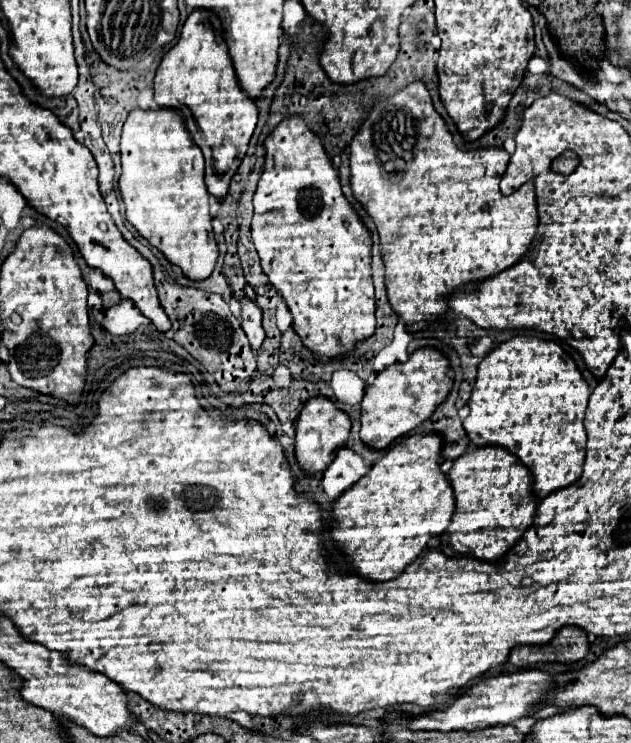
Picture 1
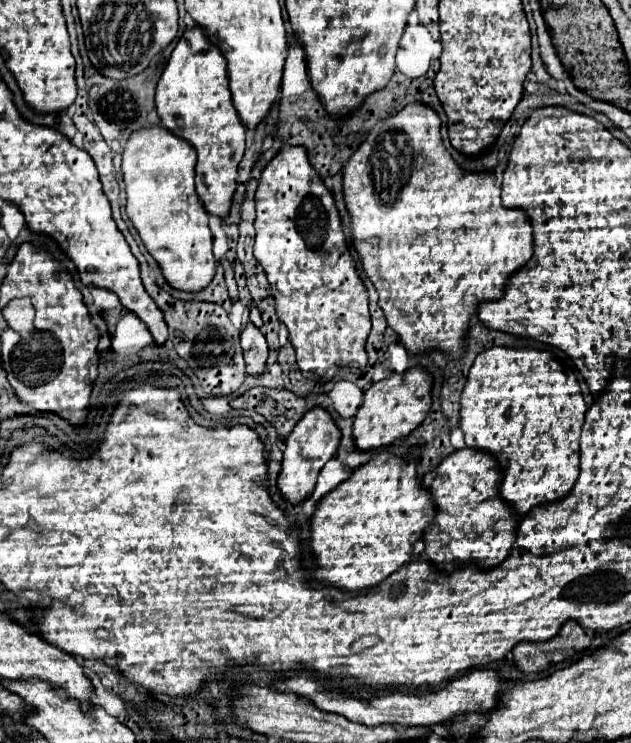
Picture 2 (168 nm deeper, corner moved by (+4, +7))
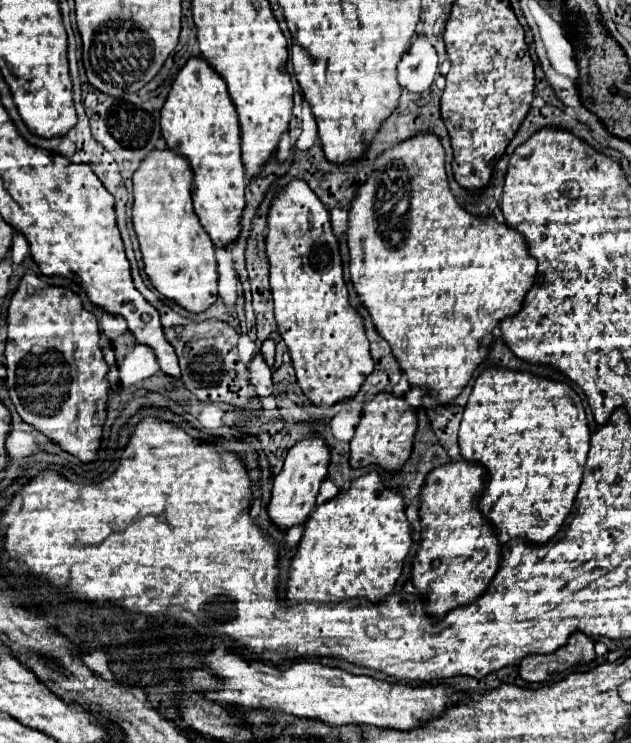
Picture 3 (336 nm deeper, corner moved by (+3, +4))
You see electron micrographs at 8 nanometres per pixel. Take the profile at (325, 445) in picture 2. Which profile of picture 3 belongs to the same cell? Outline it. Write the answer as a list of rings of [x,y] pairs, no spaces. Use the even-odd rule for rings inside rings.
[[[312,434],[304,440],[298,440],[290,450],[284,460],[284,466],[280,474],[274,478],[274,488],[272,488],[272,500],[268,504],[268,514],[274,520],[276,526],[288,530],[296,524],[306,522],[310,512],[316,506],[316,496],[320,482],[328,474],[328,464],[330,464],[330,446],[326,440],[318,434]]]

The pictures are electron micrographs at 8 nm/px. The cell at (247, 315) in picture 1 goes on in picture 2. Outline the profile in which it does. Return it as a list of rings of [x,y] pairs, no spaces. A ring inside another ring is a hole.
[[[249,323],[241,335],[241,349],[247,363],[247,375],[259,377],[261,373],[265,373],[269,349],[267,349],[265,335],[253,323]]]

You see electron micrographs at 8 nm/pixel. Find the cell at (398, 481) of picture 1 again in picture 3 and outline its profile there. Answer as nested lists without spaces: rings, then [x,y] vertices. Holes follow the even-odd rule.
[[[376,470],[356,478],[346,492],[328,500],[328,504],[316,506],[290,566],[288,600],[342,602],[346,598],[368,598],[378,602],[388,596],[412,546],[404,510],[402,492],[386,488]]]

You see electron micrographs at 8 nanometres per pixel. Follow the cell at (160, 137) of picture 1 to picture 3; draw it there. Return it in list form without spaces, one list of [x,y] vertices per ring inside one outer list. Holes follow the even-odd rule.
[[[154,148],[132,176],[132,224],[140,242],[144,272],[154,288],[190,312],[206,310],[218,296],[214,244],[192,208],[192,168],[170,148]]]

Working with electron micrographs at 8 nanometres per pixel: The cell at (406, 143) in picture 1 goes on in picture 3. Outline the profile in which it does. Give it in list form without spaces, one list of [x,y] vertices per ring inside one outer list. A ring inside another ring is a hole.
[[[418,132],[412,138],[406,138],[398,144],[394,144],[392,148],[384,150],[382,154],[378,154],[378,158],[374,160],[374,170],[370,174],[370,178],[356,190],[356,196],[350,204],[348,210],[348,248],[350,248],[350,274],[352,274],[352,284],[362,300],[362,304],[370,310],[372,322],[376,326],[376,330],[380,332],[382,338],[386,338],[392,346],[392,352],[402,368],[402,372],[406,372],[410,386],[426,386],[430,390],[436,390],[434,394],[438,396],[438,400],[442,404],[452,402],[460,390],[468,384],[472,372],[476,370],[476,366],[486,358],[488,348],[492,344],[492,330],[498,326],[498,322],[502,318],[514,316],[524,300],[524,294],[528,292],[528,288],[534,284],[534,274],[536,274],[536,258],[528,252],[528,244],[526,238],[520,236],[520,232],[516,232],[514,228],[510,228],[504,222],[498,222],[496,216],[474,216],[470,212],[466,212],[458,200],[454,198],[448,178],[446,178],[446,168],[444,168],[444,146],[440,144],[440,138],[434,136],[432,132]]]

